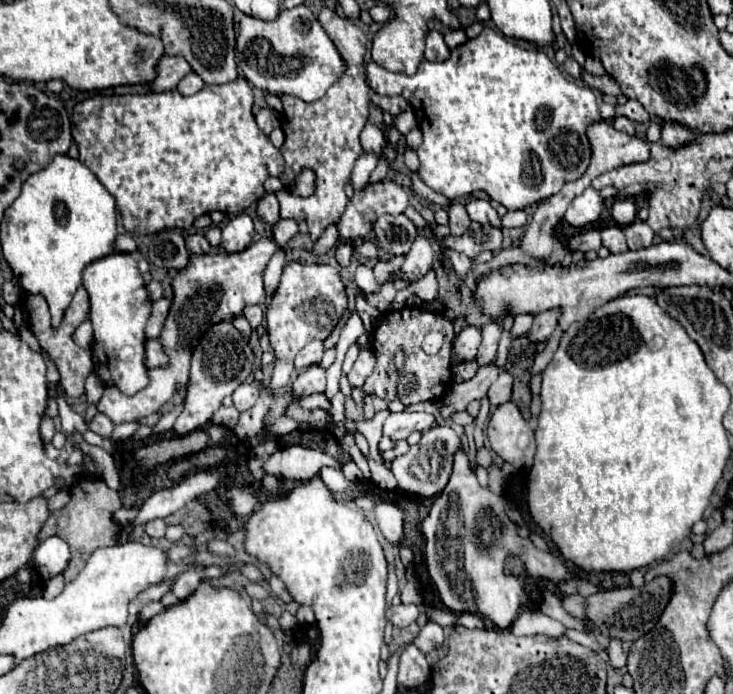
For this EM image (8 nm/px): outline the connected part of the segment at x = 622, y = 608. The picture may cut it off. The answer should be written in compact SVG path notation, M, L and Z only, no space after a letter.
M659 575L649 583L643 583L643 587L625 587L625 589L613 589L613 591L601 591L597 595L587 597L587 623L595 629L595 633L603 633L605 637L619 637L623 641L635 641L655 623L659 621L659 615L665 609L665 593L667 603L671 599L673 591L673 579L669 575Z

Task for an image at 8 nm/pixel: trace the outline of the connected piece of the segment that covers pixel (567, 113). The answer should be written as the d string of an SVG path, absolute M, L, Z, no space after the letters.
M485 27L475 39L467 39L463 45L459 45L457 49L451 51L451 57L447 61L441 61L441 63L431 63L431 61L423 61L417 69L415 75L401 75L401 73L389 73L387 69L375 65L375 61L367 61L367 79L369 79L369 85L373 87L373 91L377 91L379 95L401 95L409 101L409 105L413 107L413 113L417 115L417 123L419 123L419 129L423 131L423 143L419 147L419 161L421 161L421 167L419 167L419 177L435 191L443 193L445 197L451 197L451 199L459 199L459 197L465 197L465 195L471 195L475 191L485 191L491 195L493 201L501 203L503 207L507 209L527 209L527 207L533 207L535 203L539 203L541 199L549 199L551 195L559 193L563 183L565 181L573 181L573 179L579 179L587 165L589 165L589 159L591 159L591 147L589 147L589 139L585 135L585 127L593 121L599 121L601 115L599 115L599 107L597 107L597 99L595 99L595 93L591 87L579 87L575 85L573 81L569 81L567 75L561 72L561 69L551 63L551 59L539 49L539 47L521 47L521 45L515 45L511 43L507 37L501 32L494 31Z

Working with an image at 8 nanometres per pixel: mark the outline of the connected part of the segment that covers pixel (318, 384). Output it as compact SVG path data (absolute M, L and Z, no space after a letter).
M313 365L299 373L299 377L293 383L293 397L301 399L313 393L325 391L325 369L319 365Z

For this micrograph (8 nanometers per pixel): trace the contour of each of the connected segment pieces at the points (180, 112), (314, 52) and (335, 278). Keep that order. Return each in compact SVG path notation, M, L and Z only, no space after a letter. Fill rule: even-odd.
M237 77L231 83L223 83L223 85L205 85L199 93L185 97L179 91L161 91L161 93L149 93L149 95L95 95L85 99L83 103L77 103L73 109L73 139L79 145L79 161L85 163L91 173L101 181L101 185L115 197L117 209L121 213L123 219L123 227L127 229L127 233L131 235L151 235L157 233L161 229L189 229L195 221L195 217L211 213L211 211L221 211L221 213L229 213L229 215L237 215L241 211L245 211L251 203L257 203L257 199L261 199L263 195L263 183L267 177L279 177L283 171L283 157L279 153L279 149L275 149L269 141L269 137L257 127L255 117L251 113L253 107L253 91L249 87L249 83L243 77ZM121 127L127 127L133 135L133 145L131 147L123 147L117 143L117 131Z
M305 5L283 9L275 21L243 15L237 35L237 65L255 87L273 95L293 95L303 101L321 99L345 71L335 43Z
M291 261L285 265L277 293L273 295L267 309L267 333L271 347L275 351L275 369L269 389L279 389L289 381L293 371L295 355L311 339L327 339L331 329L337 325L339 317L347 309L345 285L339 273L327 265L301 265Z

